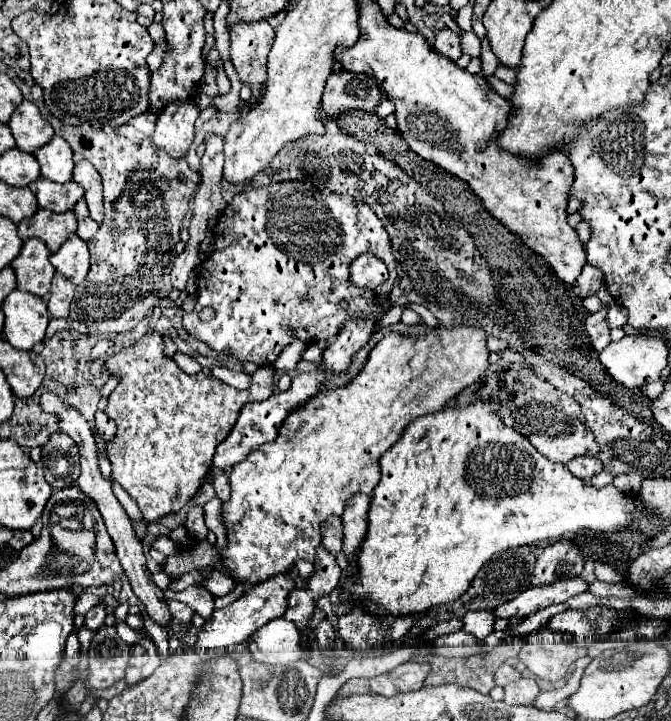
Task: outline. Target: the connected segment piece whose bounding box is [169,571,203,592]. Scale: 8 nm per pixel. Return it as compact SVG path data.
M192 571L182 575L178 581L171 582L169 588L174 591L182 591L191 585L196 585L201 582L203 576L200 571Z

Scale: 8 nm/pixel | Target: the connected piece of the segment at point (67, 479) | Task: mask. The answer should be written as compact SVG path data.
M54 433L42 447L42 469L52 491L58 491L58 483L76 485L80 475L78 449L66 433Z

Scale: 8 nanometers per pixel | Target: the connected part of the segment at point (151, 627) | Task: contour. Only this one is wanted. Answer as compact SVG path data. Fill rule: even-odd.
M147 617L144 618L144 629L150 635L157 647L159 655L167 656L169 654L169 636L166 629L162 628L154 621Z

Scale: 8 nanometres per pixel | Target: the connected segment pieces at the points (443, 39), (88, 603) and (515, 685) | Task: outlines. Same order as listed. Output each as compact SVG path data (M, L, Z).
M442 29L438 35L436 35L436 51L446 55L448 59L452 61L458 61L460 55L462 55L462 49L460 49L460 39L454 31L450 29Z
M88 591L78 593L78 595L76 595L74 613L76 613L76 615L86 615L86 613L88 613L88 609L92 609L92 607L94 607L94 605L98 605L98 603L100 603L100 599L98 599L96 595L92 595L92 593L88 593Z
M520 677L504 685L504 701L508 705L532 705L534 699L540 695L540 687L534 677Z

